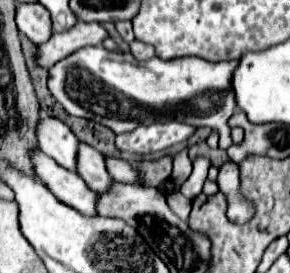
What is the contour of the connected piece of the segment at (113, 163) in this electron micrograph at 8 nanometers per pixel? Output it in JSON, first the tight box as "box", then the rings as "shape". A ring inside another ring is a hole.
{"box":[105,156,139,184],"shape":[[[105,156],[105,164],[107,164],[107,168],[109,168],[109,174],[111,174],[115,180],[119,180],[119,182],[129,182],[129,184],[139,184],[139,180],[137,180],[137,170],[135,170],[129,162],[125,162],[125,160],[121,160],[121,158]]]}

